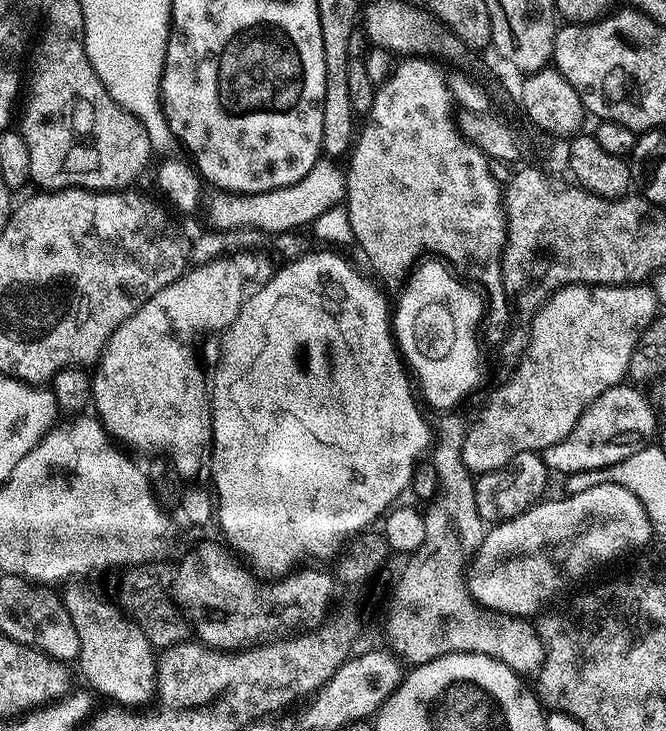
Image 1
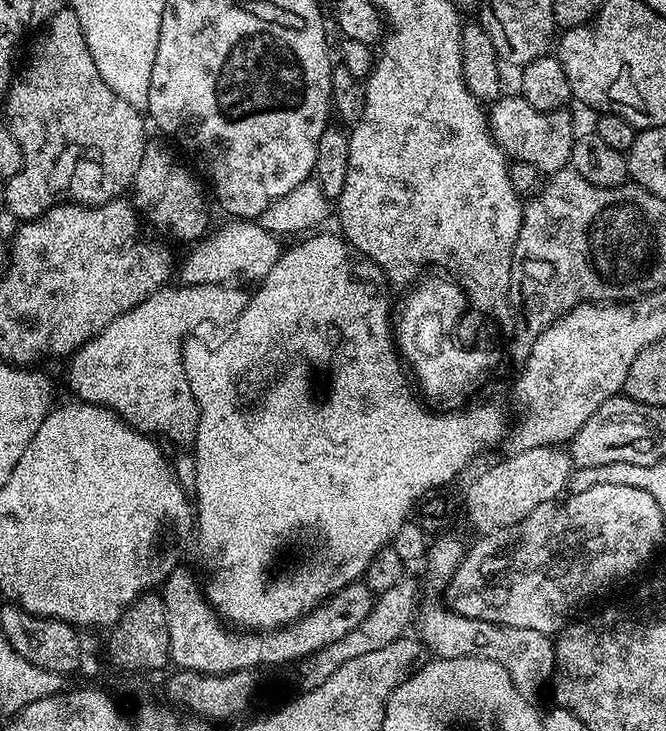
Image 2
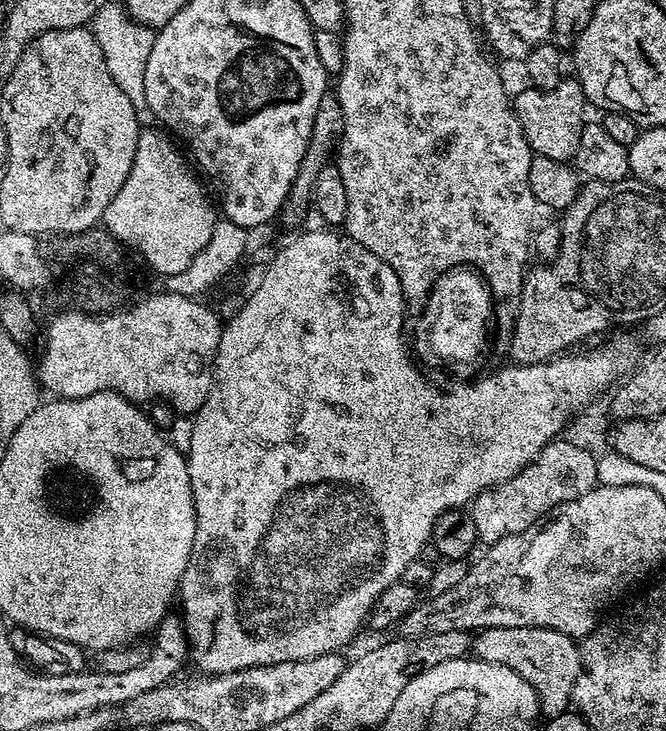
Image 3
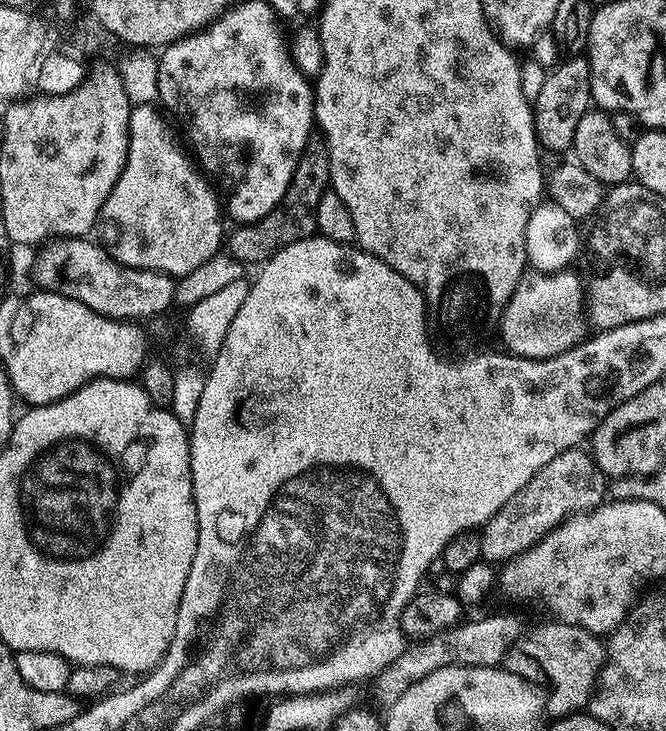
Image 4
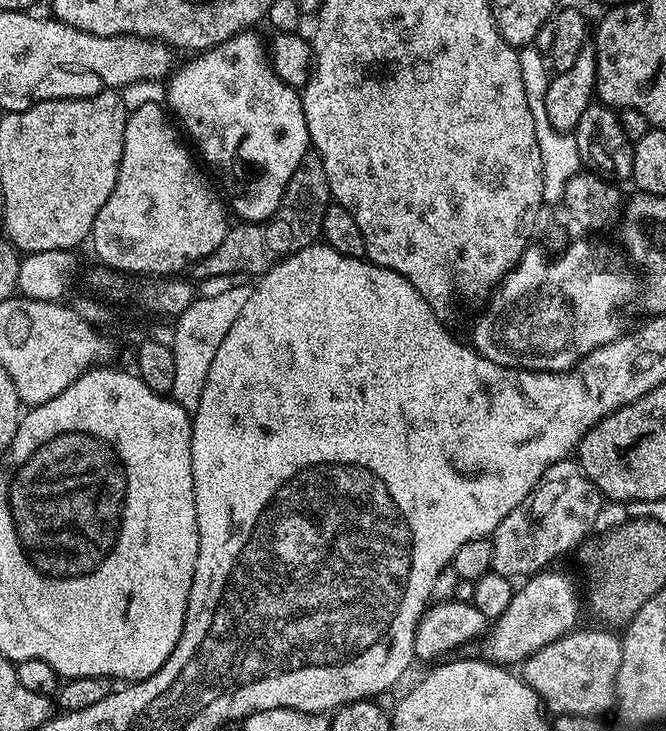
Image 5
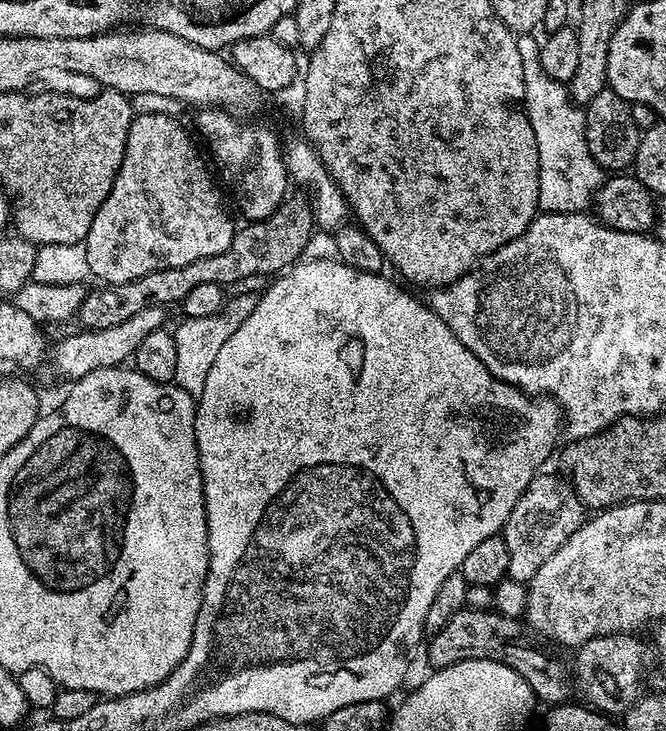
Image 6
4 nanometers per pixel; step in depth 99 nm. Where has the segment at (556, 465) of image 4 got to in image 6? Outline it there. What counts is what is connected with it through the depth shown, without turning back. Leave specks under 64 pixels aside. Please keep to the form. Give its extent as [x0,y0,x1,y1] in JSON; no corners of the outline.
[502,474,585,584]

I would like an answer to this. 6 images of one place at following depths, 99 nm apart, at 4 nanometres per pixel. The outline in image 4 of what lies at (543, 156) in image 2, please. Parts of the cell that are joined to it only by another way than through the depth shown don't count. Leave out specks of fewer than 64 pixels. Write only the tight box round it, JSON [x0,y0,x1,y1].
[533,58,592,151]

